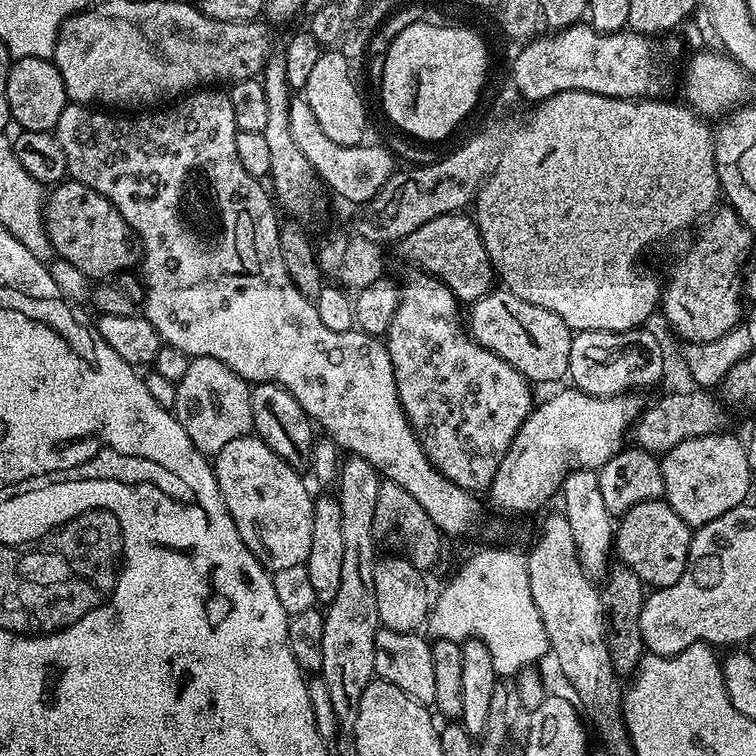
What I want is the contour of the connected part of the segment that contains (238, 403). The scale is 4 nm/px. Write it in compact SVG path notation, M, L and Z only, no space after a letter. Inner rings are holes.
M191 357L186 366L186 375L175 386L176 421L182 430L186 430L186 434L190 434L190 442L194 442L198 451L215 454L226 446L226 442L234 442L234 438L242 438L252 432L252 388L249 381L234 374L234 370L218 362L218 358Z

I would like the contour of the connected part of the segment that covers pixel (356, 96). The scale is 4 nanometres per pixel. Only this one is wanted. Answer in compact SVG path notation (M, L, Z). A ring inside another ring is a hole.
M338 50L321 51L318 62L302 90L302 98L310 106L310 110L314 110L314 118L318 118L318 126L322 126L330 142L354 146L365 139L364 127L368 124L368 116L364 113L364 100L348 73L348 60L336 51Z

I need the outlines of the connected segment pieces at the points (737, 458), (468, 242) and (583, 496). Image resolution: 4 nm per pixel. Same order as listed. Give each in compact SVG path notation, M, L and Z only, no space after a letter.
M731 431L715 432L678 442L670 451L663 453L660 460L663 499L686 522L689 528L701 528L714 518L722 518L726 510L734 510L749 499L748 487L752 484L754 470L748 464L748 449L745 441L731 436Z
M463 211L447 212L438 218L430 218L426 226L418 226L407 238L399 241L398 249L419 271L435 276L455 294L457 300L471 306L493 291L494 273L490 254L486 254L486 246L480 237L475 219Z
M591 468L569 471L560 487L558 500L564 503L562 514L566 522L570 522L574 550L578 554L578 562L582 562L582 570L590 577L603 577L610 568L608 559L614 556L614 518L610 510L606 510L602 490L598 487L597 473Z

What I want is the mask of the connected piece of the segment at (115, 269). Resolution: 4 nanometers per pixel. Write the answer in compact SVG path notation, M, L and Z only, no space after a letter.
M68 178L51 189L46 200L46 223L53 253L59 259L78 266L78 270L82 270L82 274L93 281L104 282L109 278L116 278L123 268L132 268L135 264L137 267L138 241L135 235L130 234L122 214L105 196L98 194L98 190L90 190L90 186L82 182Z

